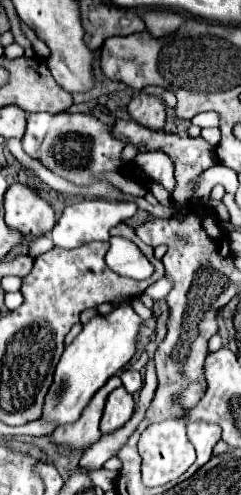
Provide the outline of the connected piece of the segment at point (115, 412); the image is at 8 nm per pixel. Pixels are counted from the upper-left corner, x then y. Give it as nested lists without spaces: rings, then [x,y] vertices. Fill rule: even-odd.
[[[118,387],[118,391],[114,391],[106,401],[106,409],[100,421],[100,431],[112,433],[120,429],[132,417],[132,413],[134,413],[132,395],[124,387]]]

